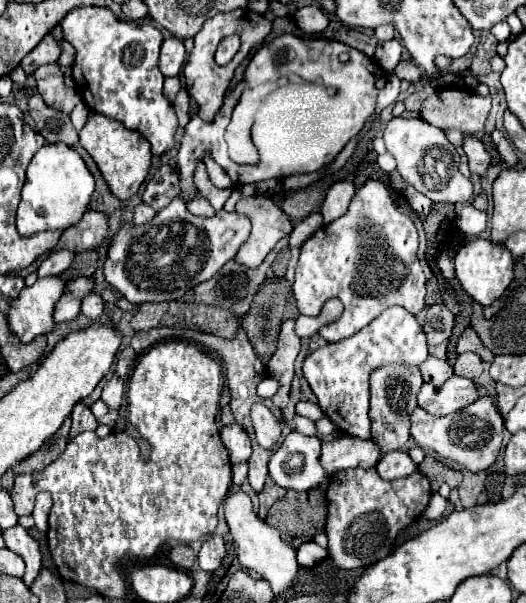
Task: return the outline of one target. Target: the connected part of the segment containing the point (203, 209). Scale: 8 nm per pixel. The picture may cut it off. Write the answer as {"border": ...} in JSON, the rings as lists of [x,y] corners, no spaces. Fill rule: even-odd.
{"border":[[[196,192],[196,196],[192,196],[192,200],[186,200],[186,208],[188,212],[196,214],[196,216],[214,216],[214,208],[212,204],[208,204],[208,200],[204,200],[204,196],[200,192]]]}

